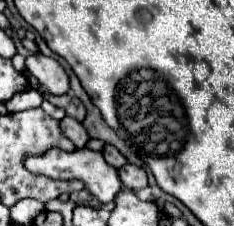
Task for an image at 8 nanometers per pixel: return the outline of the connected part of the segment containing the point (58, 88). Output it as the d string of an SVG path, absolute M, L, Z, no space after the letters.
M31 54L31 56L27 56L27 70L47 88L47 92L51 92L55 96L67 94L69 76L57 60L43 56L43 54Z

